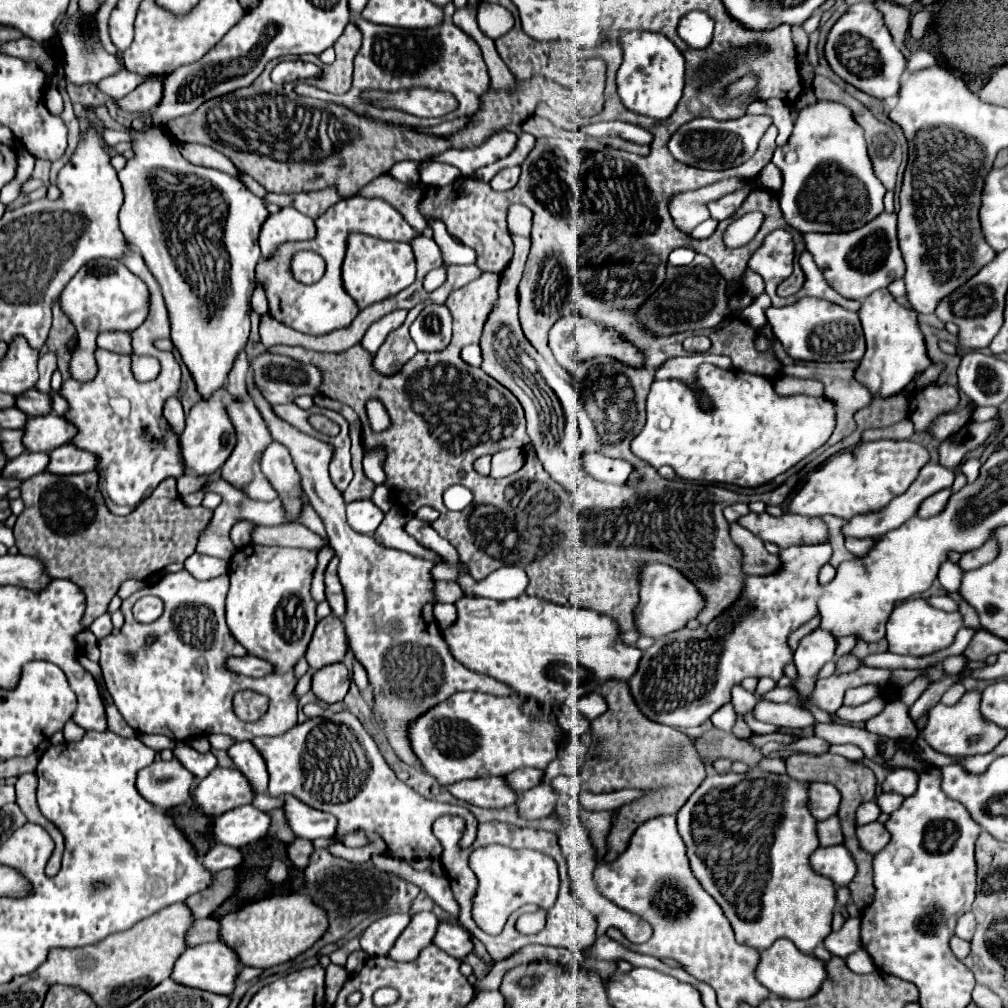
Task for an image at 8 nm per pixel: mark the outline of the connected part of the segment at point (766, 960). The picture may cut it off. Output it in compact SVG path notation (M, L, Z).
M776 940L768 950L760 954L760 964L756 968L756 978L776 996L790 1000L806 1000L820 990L820 984L826 980L828 972L822 960L812 954L802 954L790 940Z

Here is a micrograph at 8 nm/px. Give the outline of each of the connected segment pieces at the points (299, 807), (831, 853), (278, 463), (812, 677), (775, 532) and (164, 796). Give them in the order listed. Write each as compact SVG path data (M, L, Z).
M284 796L286 806L286 818L290 822L290 828L298 838L330 838L336 834L336 818L328 812L314 810L306 806L304 802L296 800L294 796Z
M840 846L818 848L810 856L810 866L814 872L830 878L836 886L848 886L856 876L856 862L852 860L852 852Z
M272 440L268 448L264 448L262 458L260 458L262 472L266 478L272 482L272 486L280 492L280 498L284 498L286 510L296 516L300 512L300 476L292 464L288 448L284 448L280 442Z
M814 630L812 634L804 636L800 640L800 646L794 652L794 664L798 670L798 678L792 680L792 688L796 690L796 700L800 706L804 706L806 710L812 712L812 716L816 718L816 722L830 722L830 714L816 708L810 702L810 696L814 692L814 684L818 680L818 672L822 670L822 666L826 662L830 662L834 658L834 650L836 650L836 638L832 638L832 634L824 632L824 630Z
M750 512L746 516L740 516L738 524L760 536L764 542L772 542L780 548L828 542L828 528L822 518L808 518L798 514L784 514L776 518L770 514Z
M172 758L168 762L164 760L158 760L158 762L152 762L150 766L146 766L140 774L138 774L138 792L148 800L152 802L154 806L158 808L174 808L174 806L180 806L184 804L186 800L190 800L190 792L196 784L196 776L186 770L178 758Z

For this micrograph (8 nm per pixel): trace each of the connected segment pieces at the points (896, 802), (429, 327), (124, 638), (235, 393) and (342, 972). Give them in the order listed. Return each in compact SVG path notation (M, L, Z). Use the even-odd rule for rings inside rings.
M880 794L880 796L876 798L876 802L878 802L878 806L882 808L882 812L892 814L894 810L900 808L900 804L904 802L904 798L902 798L900 794Z
M428 304L412 322L412 340L420 352L444 350L452 338L452 314L444 304Z
M180 570L176 574L166 574L160 582L134 592L130 598L122 602L122 612L124 612L126 622L120 634L98 642L100 652L102 652L100 668L104 674L106 688L116 708L120 710L122 718L138 734L164 734L172 740L186 740L192 736L210 736L210 734L228 734L228 736L234 736L238 742L242 742L242 740L252 740L256 736L278 736L296 724L298 698L294 694L294 688L298 684L298 678L294 676L294 672L270 674L258 679L236 676L234 672L228 672L228 668L224 668L228 658L246 656L246 650L242 648L242 644L234 640L232 632L226 626L224 600L228 594L228 586L230 586L228 576L218 576L214 580L202 582L202 580L192 578L186 570ZM146 594L156 594L164 602L164 614L152 624L140 624L132 616L132 606L136 604L138 598ZM150 634L158 638L152 646L146 644L146 636ZM240 690L254 690L270 698L270 706L260 720L244 722L234 714L232 698Z
M242 350L240 356L236 356L236 364L232 364L232 372L228 376L228 392L236 400L248 398L248 386L246 386L248 368L250 368L250 362L246 358L246 352Z
M330 964L326 968L326 1004L328 1006L332 1006L336 1002L336 996L346 980L348 980L346 968L336 966L336 964Z

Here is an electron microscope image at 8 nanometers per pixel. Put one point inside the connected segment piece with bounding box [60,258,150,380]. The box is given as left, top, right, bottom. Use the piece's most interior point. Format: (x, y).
(107, 297)

